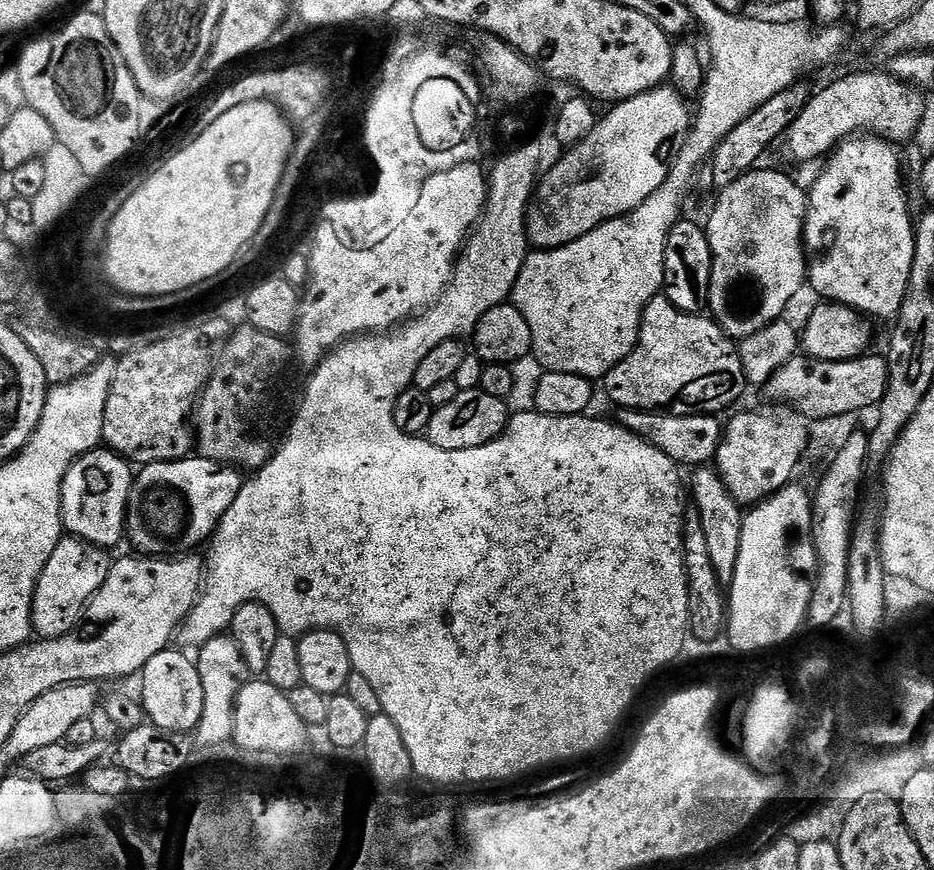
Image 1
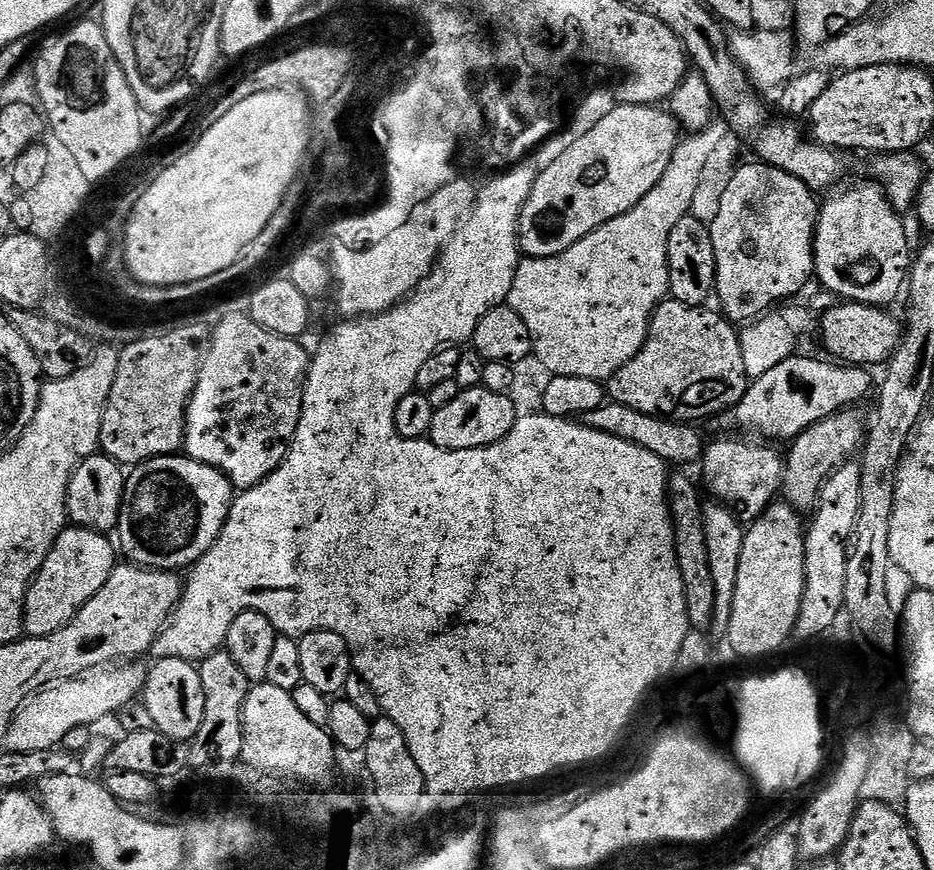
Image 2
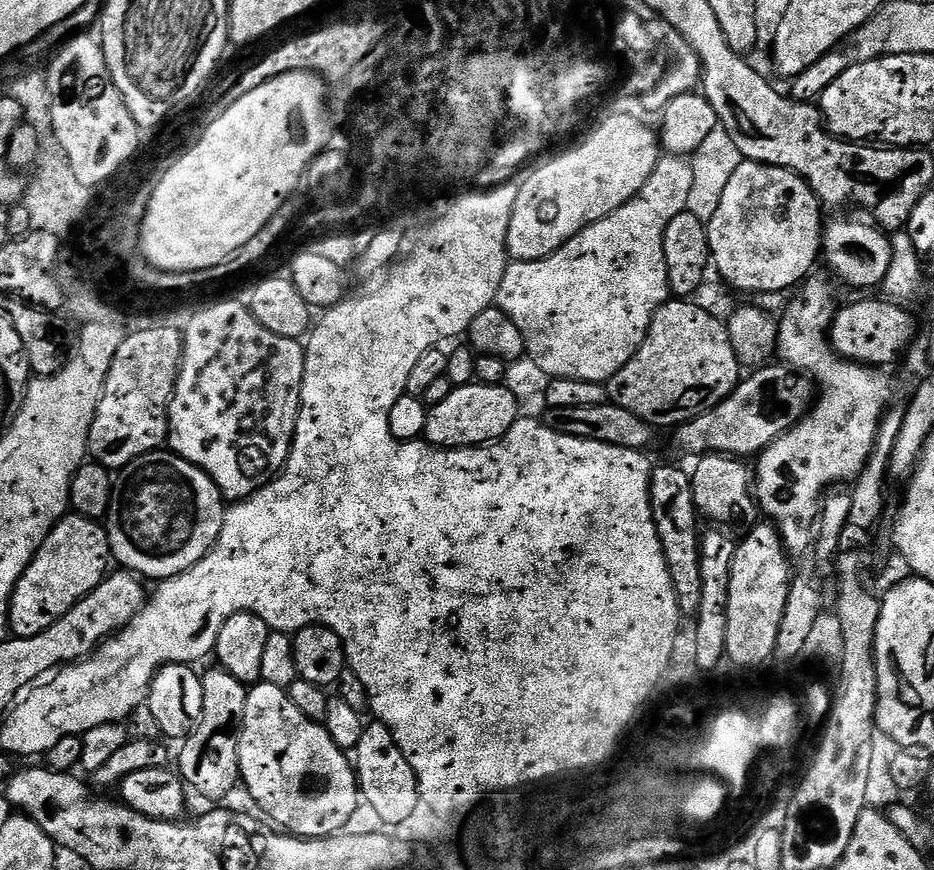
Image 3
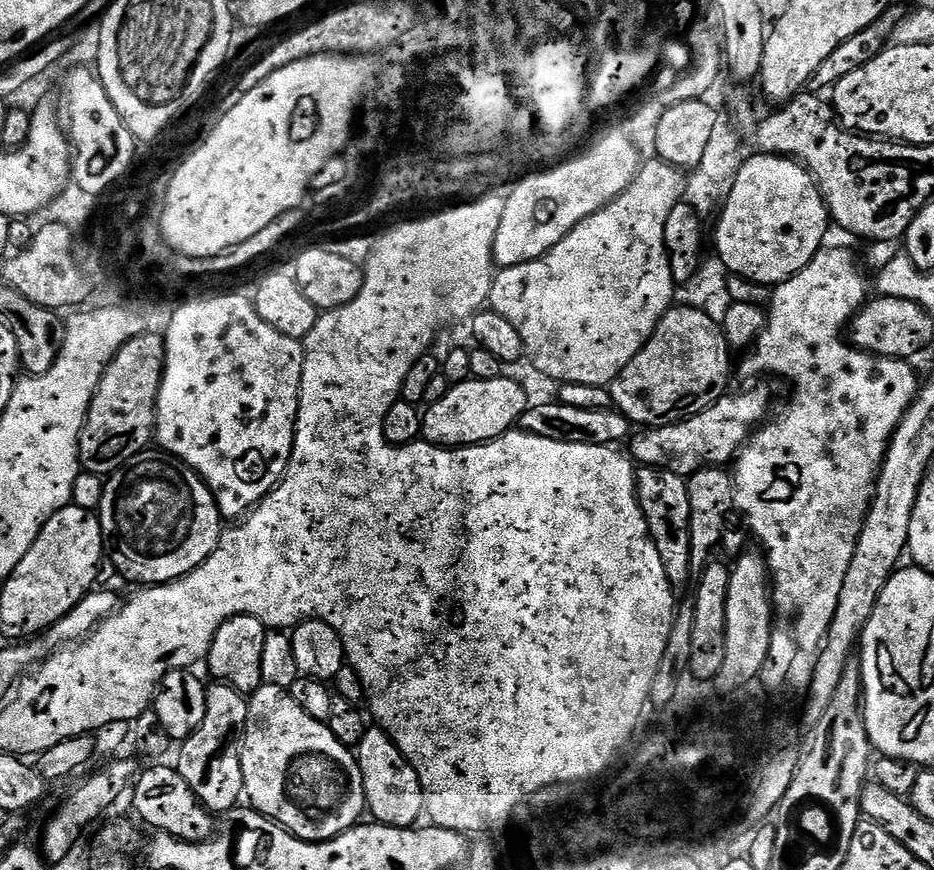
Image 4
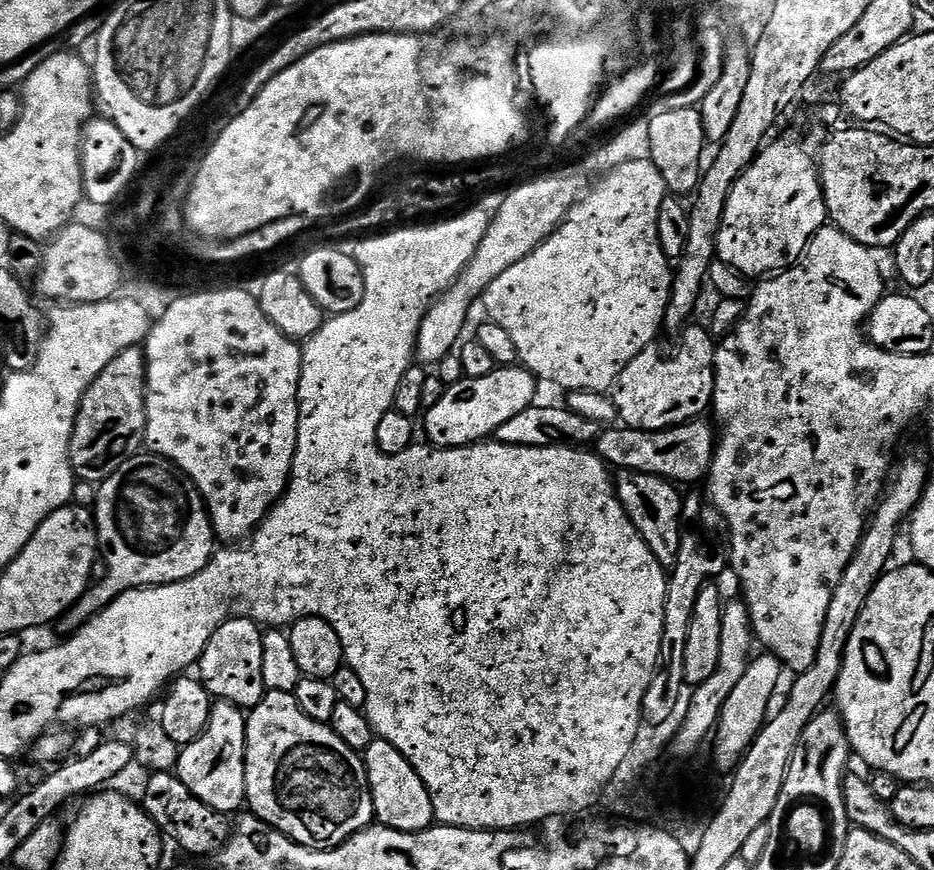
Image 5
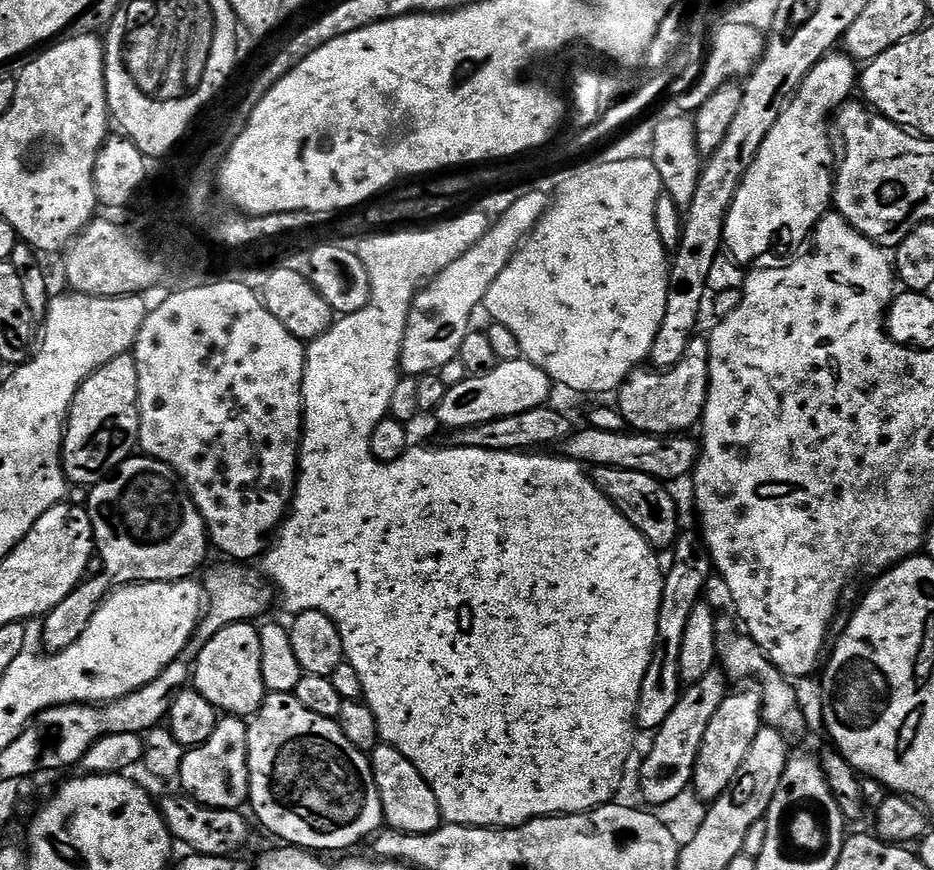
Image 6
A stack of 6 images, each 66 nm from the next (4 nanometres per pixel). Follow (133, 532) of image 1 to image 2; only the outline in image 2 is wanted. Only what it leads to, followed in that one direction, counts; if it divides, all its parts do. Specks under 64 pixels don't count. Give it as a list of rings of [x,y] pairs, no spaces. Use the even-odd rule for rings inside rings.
[[[184,454],[159,456],[144,464],[137,464],[127,473],[124,497],[120,507],[120,522],[114,529],[118,548],[131,563],[141,568],[155,568],[162,572],[191,569],[214,546],[218,534],[232,509],[232,483],[217,468],[206,466]]]

